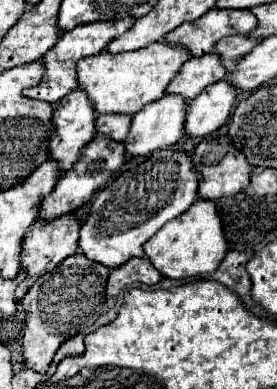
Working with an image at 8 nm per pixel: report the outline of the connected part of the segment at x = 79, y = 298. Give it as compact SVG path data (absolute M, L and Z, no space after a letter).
M76 253L68 259L64 259L56 269L44 273L24 295L24 303L22 309L26 311L26 325L24 325L24 337L22 337L22 353L24 353L24 363L26 367L44 373L56 353L56 349L60 347L60 343L80 331L86 331L102 313L104 313L104 303L106 303L106 279L110 269L102 267L100 263L90 263L86 265L86 261L82 263L84 255Z

